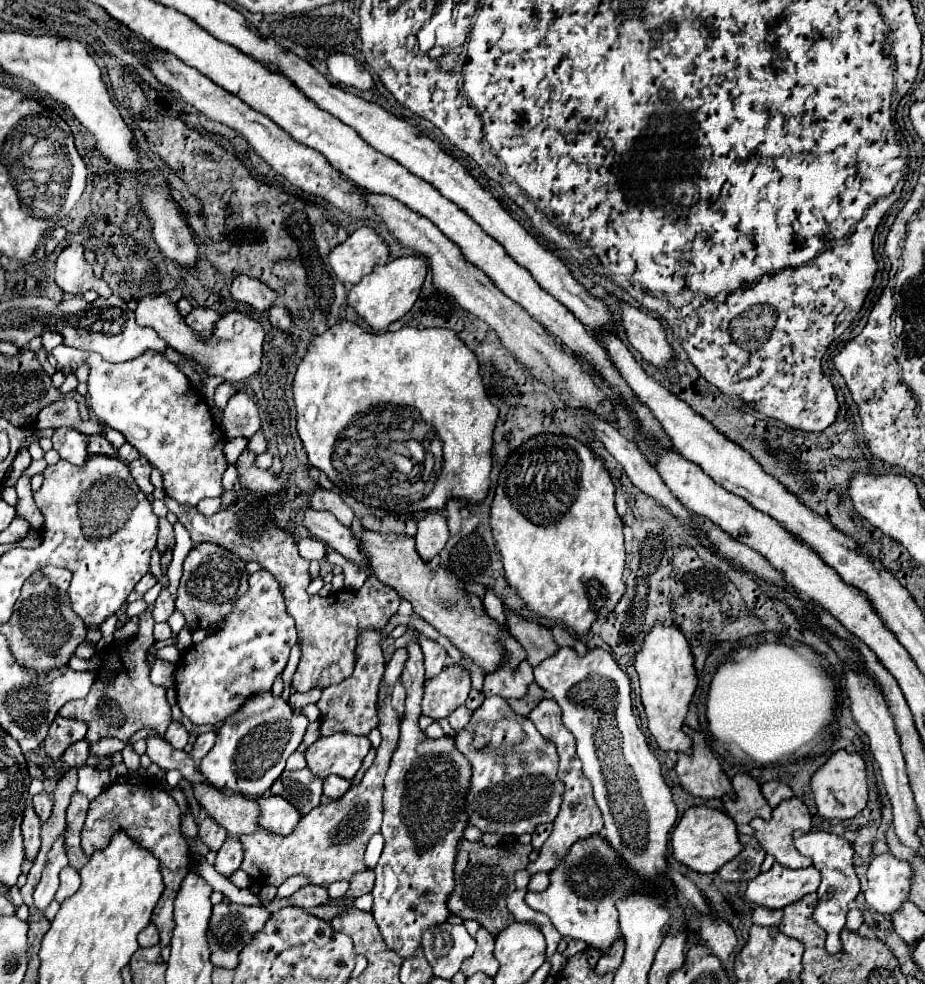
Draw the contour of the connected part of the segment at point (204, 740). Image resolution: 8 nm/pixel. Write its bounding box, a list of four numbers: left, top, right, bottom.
[192,731,214,763]

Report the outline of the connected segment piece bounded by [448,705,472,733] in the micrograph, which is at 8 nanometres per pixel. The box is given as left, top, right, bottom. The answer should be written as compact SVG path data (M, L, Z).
M462 705L460 709L456 709L456 711L448 717L448 721L450 721L452 729L458 733L458 731L462 731L462 729L470 723L470 717L472 717L472 711L470 711L470 709L466 709L466 707Z

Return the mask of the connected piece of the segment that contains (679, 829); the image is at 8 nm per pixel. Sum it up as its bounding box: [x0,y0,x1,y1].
[672,807,742,873]

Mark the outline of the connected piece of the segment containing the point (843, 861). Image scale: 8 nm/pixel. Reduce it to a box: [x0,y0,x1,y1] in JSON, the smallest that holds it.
[794,831,860,953]

